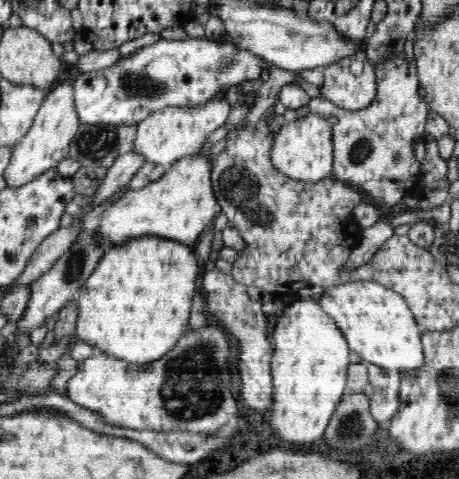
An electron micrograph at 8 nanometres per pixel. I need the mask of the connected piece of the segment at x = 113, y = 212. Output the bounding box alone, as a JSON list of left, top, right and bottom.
[96,152,220,250]

